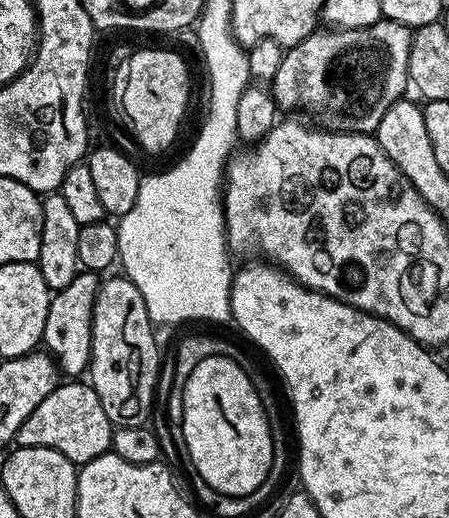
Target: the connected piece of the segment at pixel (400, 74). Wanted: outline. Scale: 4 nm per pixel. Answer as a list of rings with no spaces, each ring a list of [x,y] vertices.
[[[381,19],[367,29],[324,28],[311,33],[304,41],[290,46],[281,59],[281,67],[277,67],[275,80],[269,88],[275,95],[276,106],[283,109],[308,109],[316,117],[322,128],[336,133],[374,134],[375,128],[385,119],[385,111],[393,107],[393,103],[404,96],[409,89],[409,51],[411,50],[411,34],[407,25],[396,21]]]

